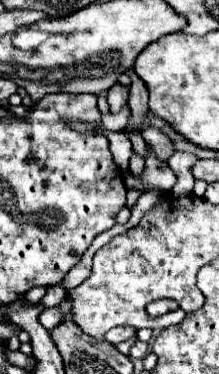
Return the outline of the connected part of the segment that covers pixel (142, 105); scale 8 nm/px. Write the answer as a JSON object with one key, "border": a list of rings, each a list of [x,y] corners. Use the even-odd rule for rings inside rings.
{"border":[[[131,70],[131,88],[129,88],[129,108],[131,108],[131,112],[133,112],[133,118],[131,118],[131,122],[129,122],[129,126],[125,128],[127,132],[129,130],[139,130],[139,124],[141,124],[141,118],[145,116],[145,112],[149,110],[149,106],[147,106],[147,88],[145,88],[145,84],[141,82],[141,78],[137,76],[137,72],[133,72]]]}

